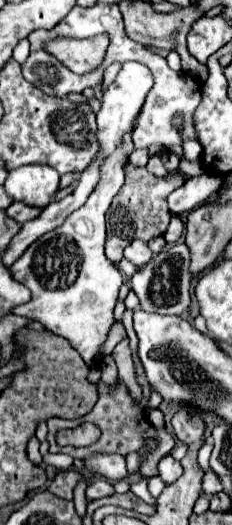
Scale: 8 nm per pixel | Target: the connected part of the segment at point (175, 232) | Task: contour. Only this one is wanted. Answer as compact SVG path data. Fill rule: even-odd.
M174 215L174 217L172 217L172 221L170 221L168 231L164 233L166 243L168 243L168 245L172 245L172 243L180 241L180 239L182 239L182 231L184 231L184 227L182 227L182 219L180 219L178 215Z

